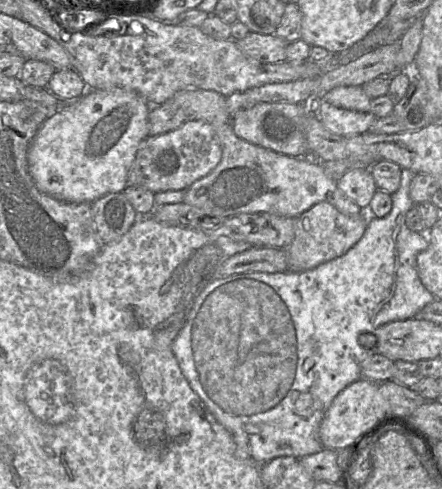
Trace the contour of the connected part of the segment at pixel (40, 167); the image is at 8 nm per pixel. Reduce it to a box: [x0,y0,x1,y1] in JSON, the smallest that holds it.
[28,89,151,203]

